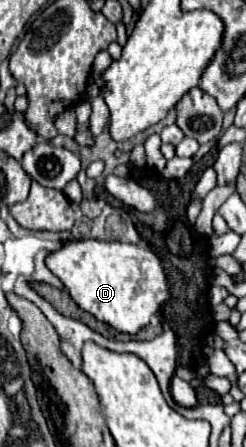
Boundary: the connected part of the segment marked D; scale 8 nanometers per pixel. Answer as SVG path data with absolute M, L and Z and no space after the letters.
M68 239L46 257L46 267L62 281L80 309L92 313L98 321L108 323L120 333L138 333L170 297L158 255L148 247L132 243Z

